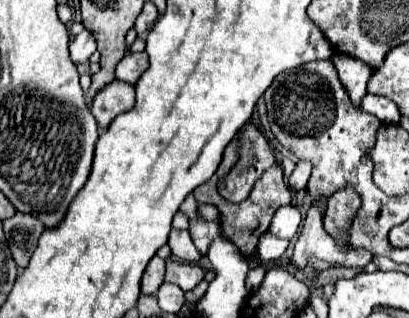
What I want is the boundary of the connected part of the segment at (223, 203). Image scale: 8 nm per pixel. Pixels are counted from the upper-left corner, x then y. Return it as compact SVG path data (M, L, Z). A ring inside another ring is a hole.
M229 143L221 161L225 163L226 160L227 164L225 166L219 165L213 177L211 177L207 183L199 185L199 187L193 191L193 195L195 195L197 203L211 203L211 205L215 205L215 207L219 209L219 213L221 213L221 229L223 229L223 235L229 237L229 239L239 247L239 251L241 251L243 255L253 255L261 233L269 229L269 223L271 223L273 213L275 213L279 207L289 205L289 203L293 201L293 193L291 193L291 189L289 189L289 187L285 185L285 181L283 181L283 171L281 171L281 167L275 165L275 167L271 167L271 169L261 177L261 181L255 183L251 195L249 195L245 201L241 201L241 203L229 203L227 199L223 199L223 197L217 193L217 184L220 179L227 176L229 171L235 166L235 163L237 163L237 159L237 144Z

